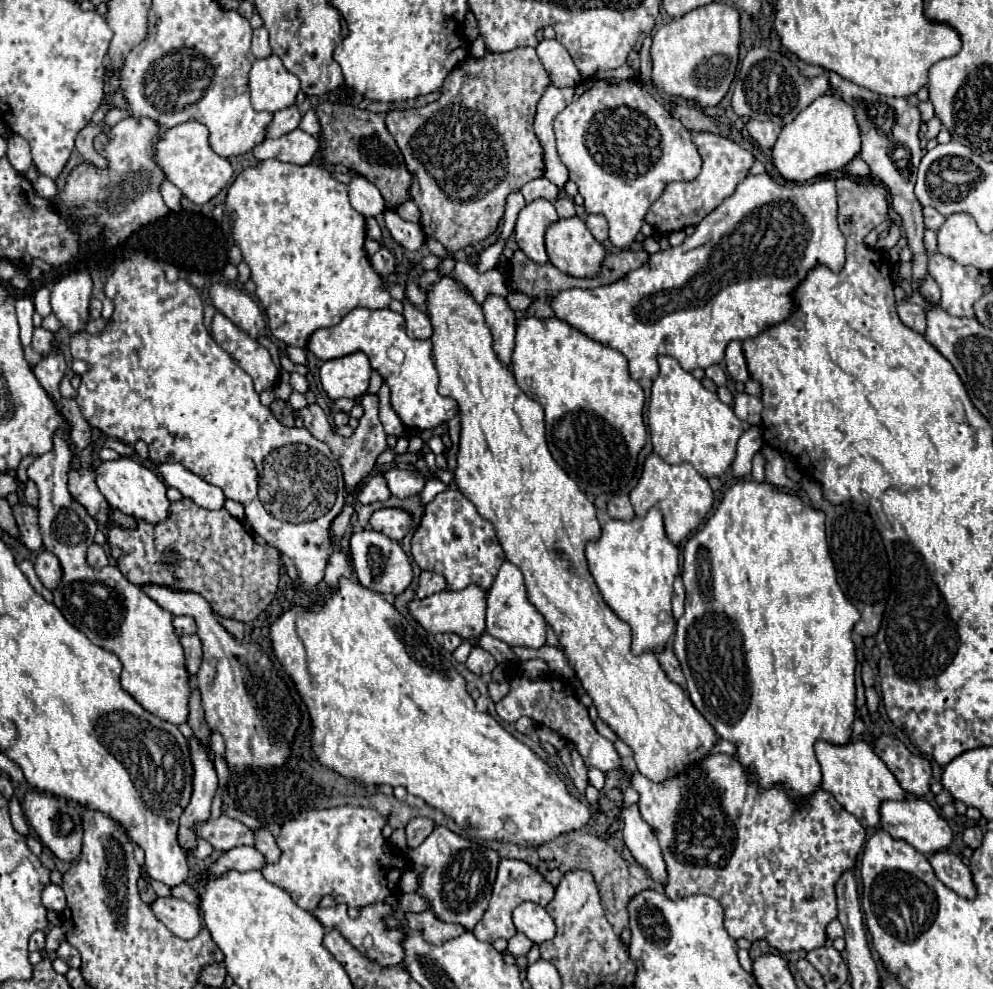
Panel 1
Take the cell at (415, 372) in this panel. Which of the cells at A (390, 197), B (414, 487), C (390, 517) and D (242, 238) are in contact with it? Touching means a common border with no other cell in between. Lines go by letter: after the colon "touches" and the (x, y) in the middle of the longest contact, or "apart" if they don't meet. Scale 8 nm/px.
A: apart
B: apart
C: apart
D: touches (342, 318)

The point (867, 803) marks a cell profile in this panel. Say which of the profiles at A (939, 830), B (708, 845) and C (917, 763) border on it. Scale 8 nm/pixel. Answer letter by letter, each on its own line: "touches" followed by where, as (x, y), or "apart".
A: touches (886, 800)
B: touches (845, 808)
C: touches (889, 769)

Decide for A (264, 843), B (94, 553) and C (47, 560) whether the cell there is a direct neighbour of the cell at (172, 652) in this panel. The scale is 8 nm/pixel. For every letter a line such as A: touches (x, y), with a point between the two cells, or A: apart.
A: apart
B: touches (87, 561)
C: touches (59, 564)

